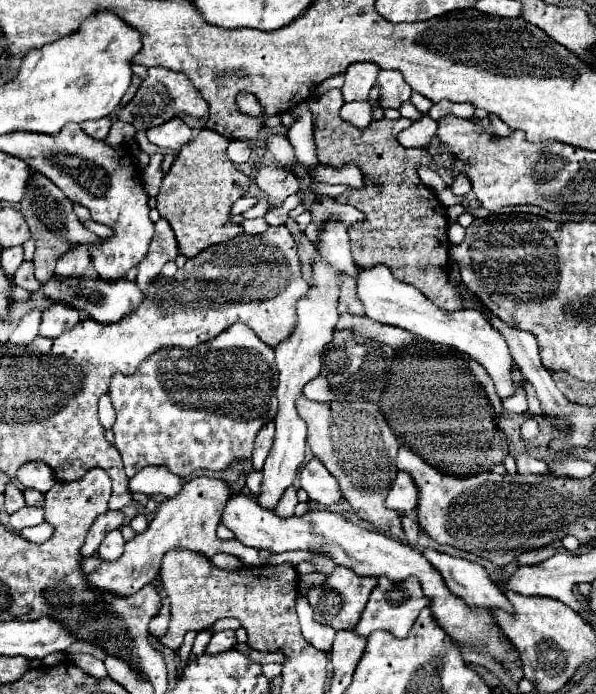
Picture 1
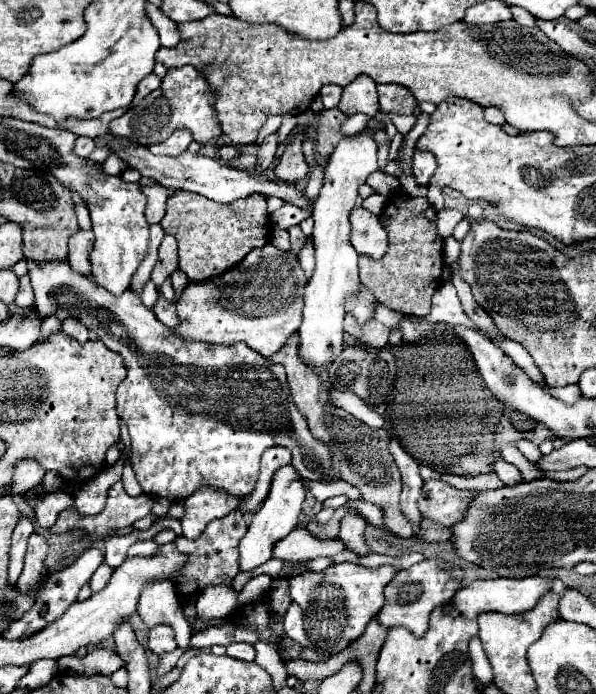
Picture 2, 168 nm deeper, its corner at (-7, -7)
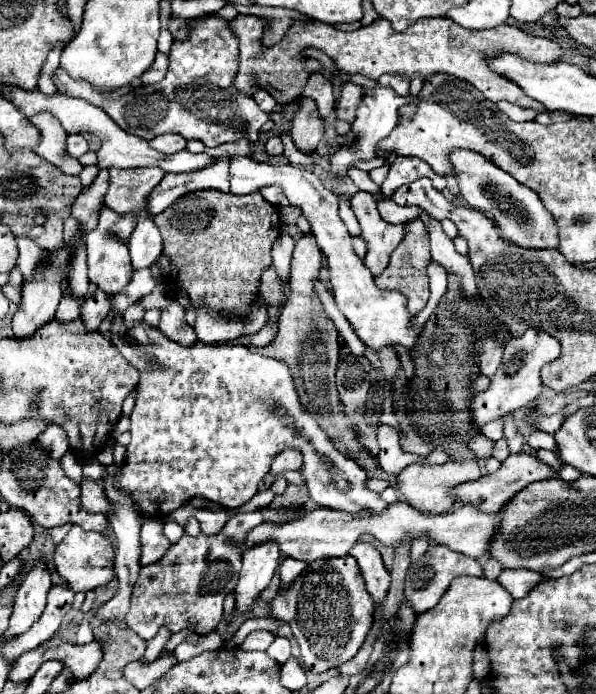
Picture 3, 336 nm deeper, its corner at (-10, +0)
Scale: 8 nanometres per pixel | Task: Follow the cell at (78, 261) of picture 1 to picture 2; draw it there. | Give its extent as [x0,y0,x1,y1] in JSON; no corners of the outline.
[68,231,94,275]

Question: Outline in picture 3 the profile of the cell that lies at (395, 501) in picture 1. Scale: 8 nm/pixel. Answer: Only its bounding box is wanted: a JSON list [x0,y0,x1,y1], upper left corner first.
[451,452,555,512]

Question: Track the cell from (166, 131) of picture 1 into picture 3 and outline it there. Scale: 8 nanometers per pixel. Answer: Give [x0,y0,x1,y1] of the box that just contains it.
[149,134,187,154]

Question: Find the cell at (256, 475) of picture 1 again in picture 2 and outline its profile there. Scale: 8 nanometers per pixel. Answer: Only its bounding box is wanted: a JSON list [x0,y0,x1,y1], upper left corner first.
[182,491,240,539]

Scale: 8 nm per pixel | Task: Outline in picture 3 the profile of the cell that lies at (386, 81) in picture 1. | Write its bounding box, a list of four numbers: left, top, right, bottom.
[379,74,409,96]

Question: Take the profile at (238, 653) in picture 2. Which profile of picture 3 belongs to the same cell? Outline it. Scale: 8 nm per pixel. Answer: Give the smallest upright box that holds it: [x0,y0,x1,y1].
[241,630,275,652]

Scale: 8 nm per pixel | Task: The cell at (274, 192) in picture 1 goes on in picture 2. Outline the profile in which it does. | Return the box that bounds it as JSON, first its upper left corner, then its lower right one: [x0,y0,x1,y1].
[274,129,308,183]

